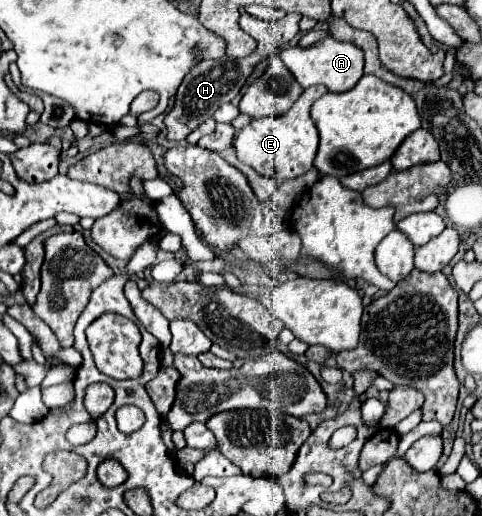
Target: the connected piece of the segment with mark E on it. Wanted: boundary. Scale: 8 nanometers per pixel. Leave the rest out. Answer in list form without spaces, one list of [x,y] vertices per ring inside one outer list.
[[[313,85],[301,93],[301,97],[285,115],[251,119],[251,123],[245,125],[235,137],[235,151],[239,161],[253,167],[263,177],[273,177],[277,183],[305,175],[313,167],[317,153],[317,127],[309,117],[309,109],[313,101],[325,93],[327,89],[323,85]]]

